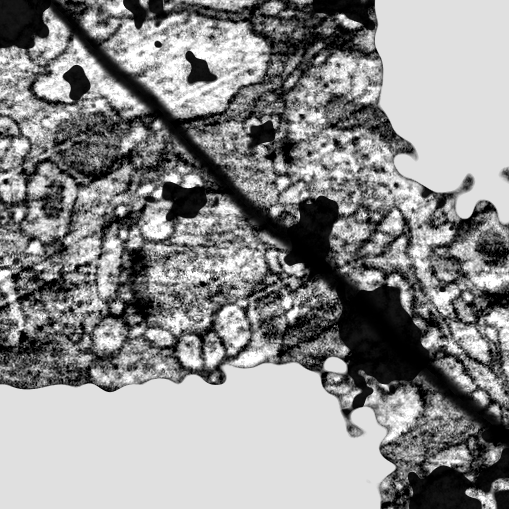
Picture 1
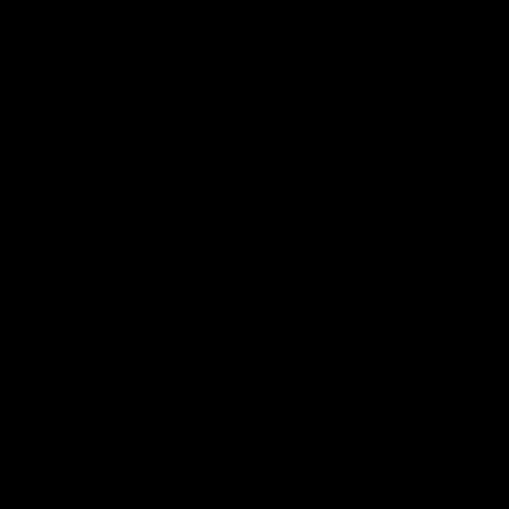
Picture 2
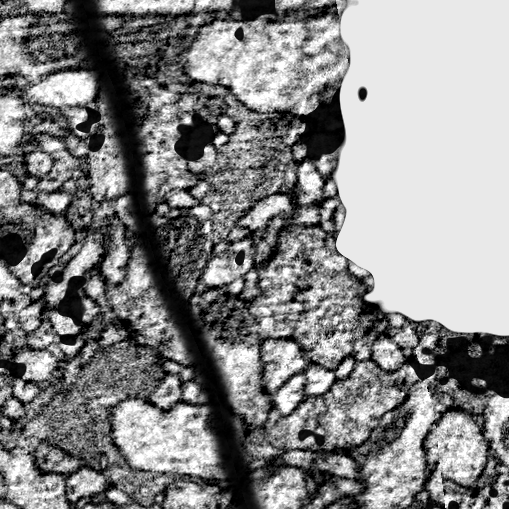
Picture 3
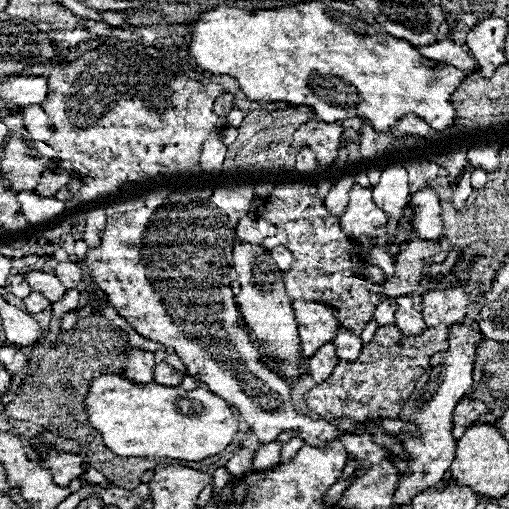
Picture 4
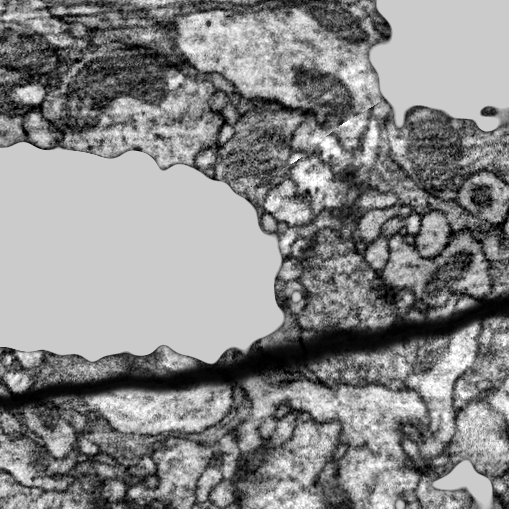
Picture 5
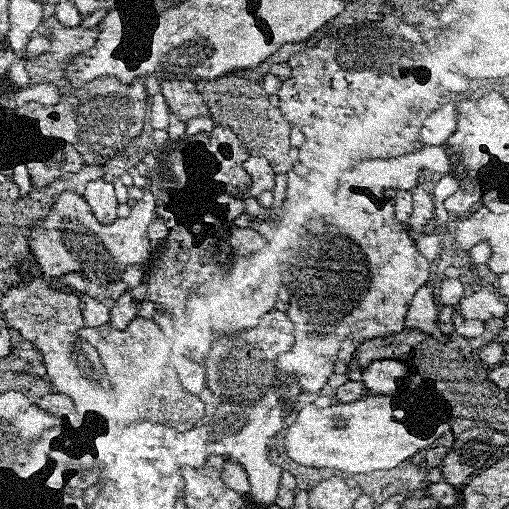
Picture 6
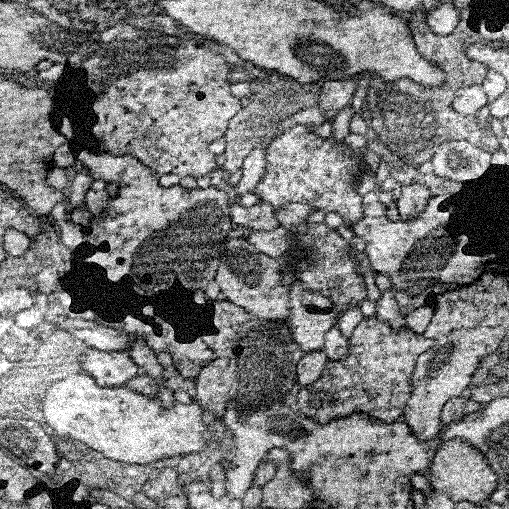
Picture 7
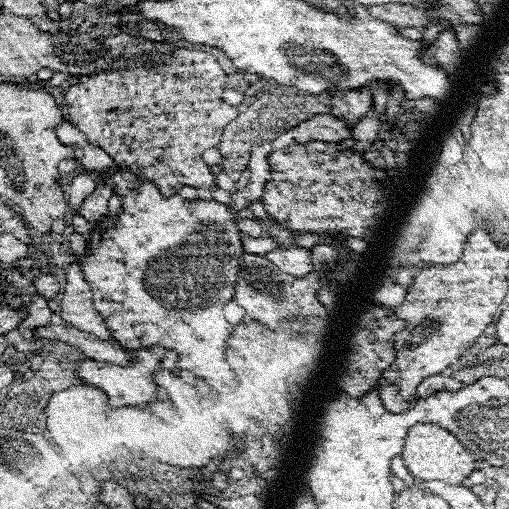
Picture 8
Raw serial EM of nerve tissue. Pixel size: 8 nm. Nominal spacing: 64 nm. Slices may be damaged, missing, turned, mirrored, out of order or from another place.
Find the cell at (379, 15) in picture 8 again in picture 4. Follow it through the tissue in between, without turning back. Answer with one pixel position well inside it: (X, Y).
(404, 9)

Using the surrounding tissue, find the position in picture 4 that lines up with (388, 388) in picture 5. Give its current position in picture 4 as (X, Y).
(388, 417)

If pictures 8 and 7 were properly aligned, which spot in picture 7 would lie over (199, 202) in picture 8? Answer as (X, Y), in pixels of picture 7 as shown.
(197, 190)

